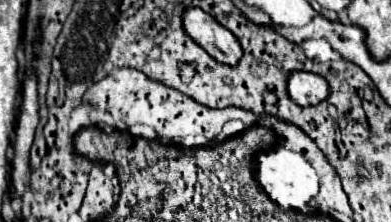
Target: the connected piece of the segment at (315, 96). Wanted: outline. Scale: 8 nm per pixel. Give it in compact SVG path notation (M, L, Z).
M292 72L286 82L288 96L300 106L312 106L328 98L328 84L314 72Z

